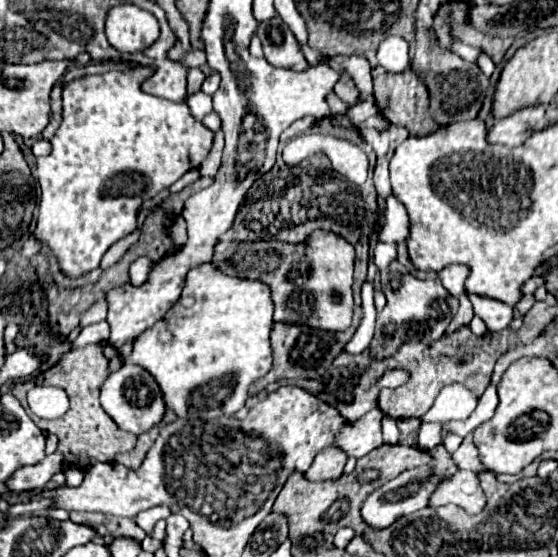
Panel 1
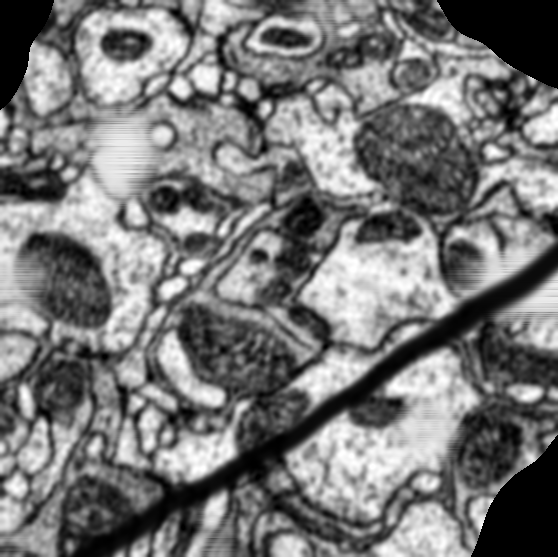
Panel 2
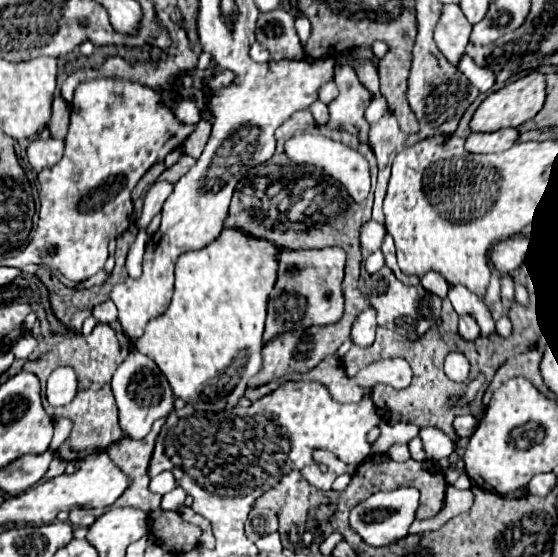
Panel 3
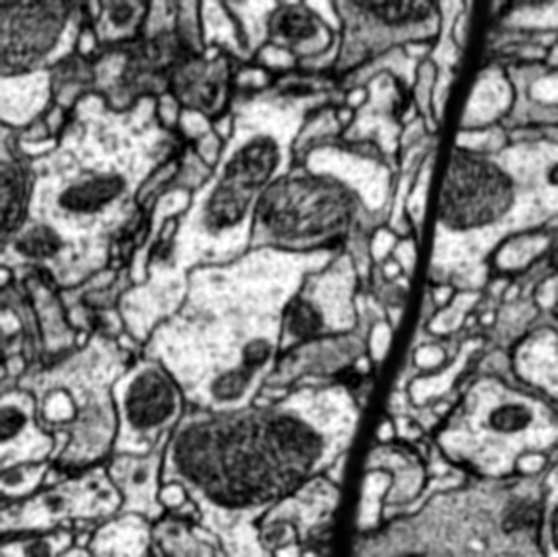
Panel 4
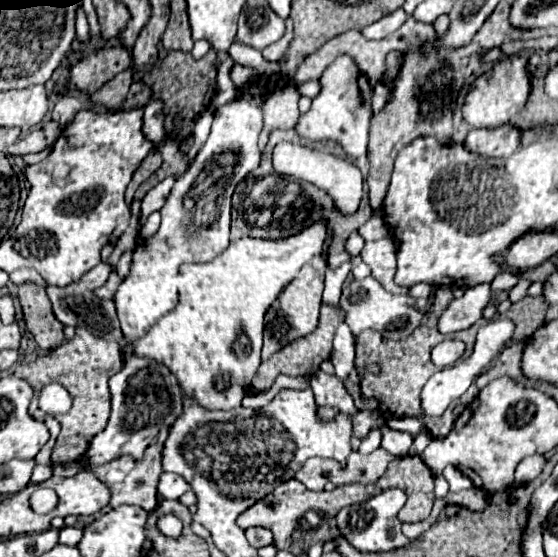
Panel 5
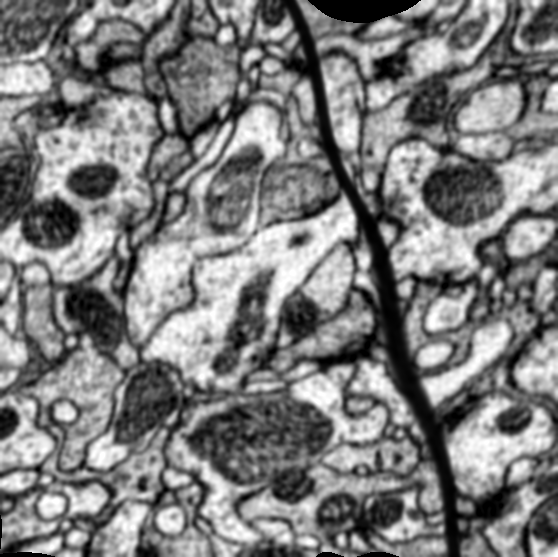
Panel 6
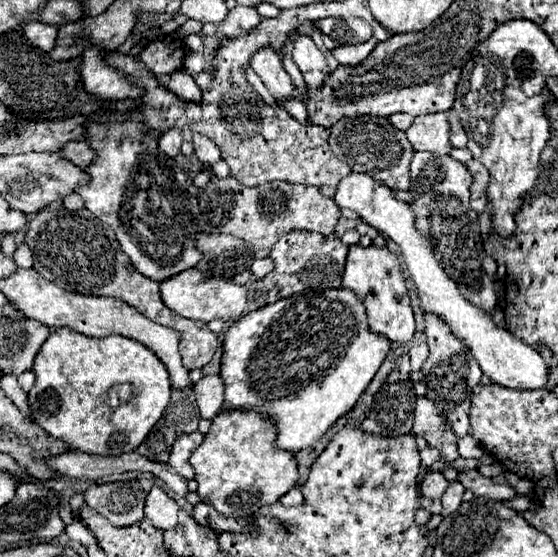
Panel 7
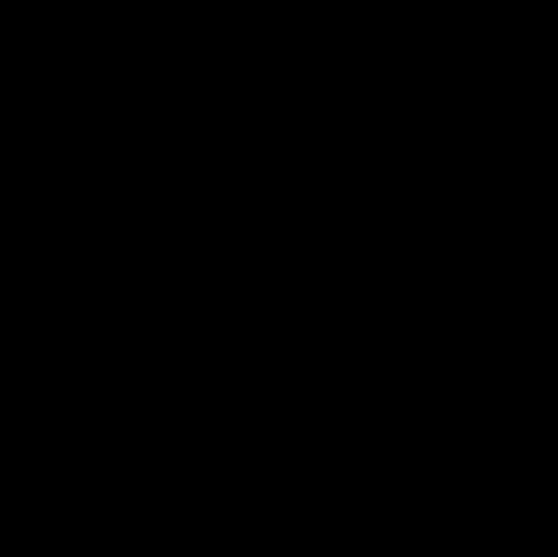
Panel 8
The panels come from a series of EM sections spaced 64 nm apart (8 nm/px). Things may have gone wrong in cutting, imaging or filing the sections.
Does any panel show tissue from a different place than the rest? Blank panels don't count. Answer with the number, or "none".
7

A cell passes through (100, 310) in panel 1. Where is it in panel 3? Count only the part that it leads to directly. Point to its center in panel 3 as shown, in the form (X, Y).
(107, 313)

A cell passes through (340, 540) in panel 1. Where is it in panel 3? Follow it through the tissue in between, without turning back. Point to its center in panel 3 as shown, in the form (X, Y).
(327, 548)

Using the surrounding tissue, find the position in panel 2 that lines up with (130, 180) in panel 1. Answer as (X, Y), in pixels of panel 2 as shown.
(361, 411)

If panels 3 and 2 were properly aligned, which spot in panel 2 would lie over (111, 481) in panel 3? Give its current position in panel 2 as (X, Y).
(533, 181)

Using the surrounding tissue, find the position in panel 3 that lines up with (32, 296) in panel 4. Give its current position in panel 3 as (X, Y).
(39, 291)

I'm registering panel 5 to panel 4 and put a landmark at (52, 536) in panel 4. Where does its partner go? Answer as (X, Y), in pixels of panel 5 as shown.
(43, 532)

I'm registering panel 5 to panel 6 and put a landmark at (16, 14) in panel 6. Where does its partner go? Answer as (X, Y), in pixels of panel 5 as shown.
(12, 41)

